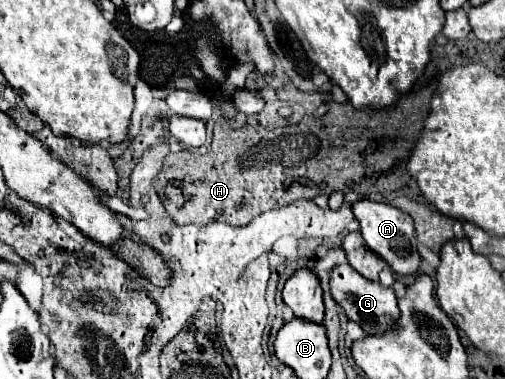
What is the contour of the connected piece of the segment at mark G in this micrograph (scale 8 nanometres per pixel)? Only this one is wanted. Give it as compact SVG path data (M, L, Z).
M337 265L331 269L331 297L345 309L347 317L361 325L365 333L383 333L389 329L391 321L397 319L399 307L395 299L395 291L391 287L383 287L379 283L373 283L359 275L353 267L349 265Z

